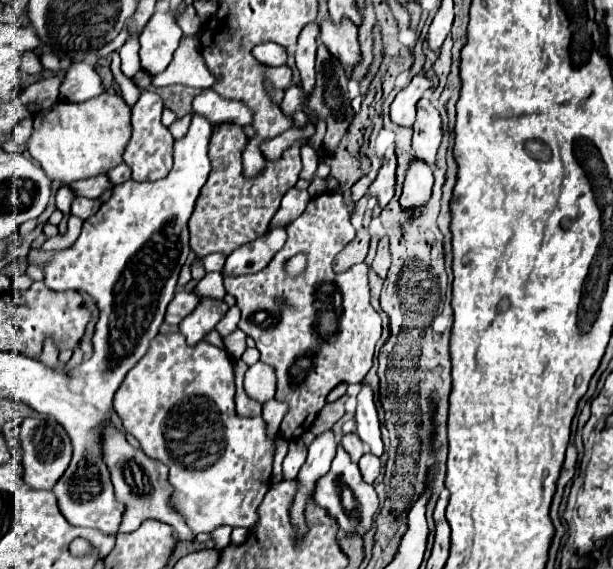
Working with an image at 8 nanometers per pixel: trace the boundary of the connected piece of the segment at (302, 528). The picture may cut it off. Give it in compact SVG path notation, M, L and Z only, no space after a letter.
M331 430L317 436L313 440L313 444L309 446L307 462L301 466L301 470L297 474L297 492L295 492L295 498L289 508L291 524L297 528L297 540L303 538L307 532L305 506L313 498L317 480L329 472L329 466L331 466L333 454L335 454L335 446L337 446L337 442L335 442L335 436Z

